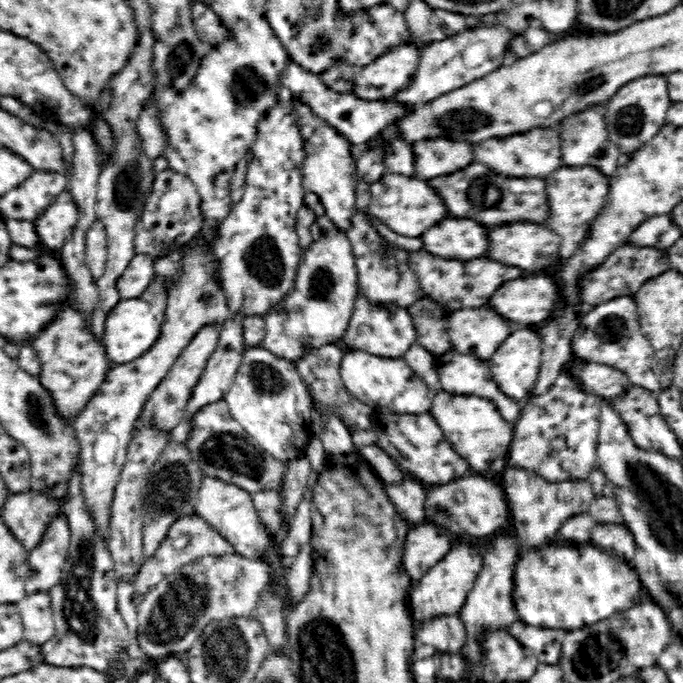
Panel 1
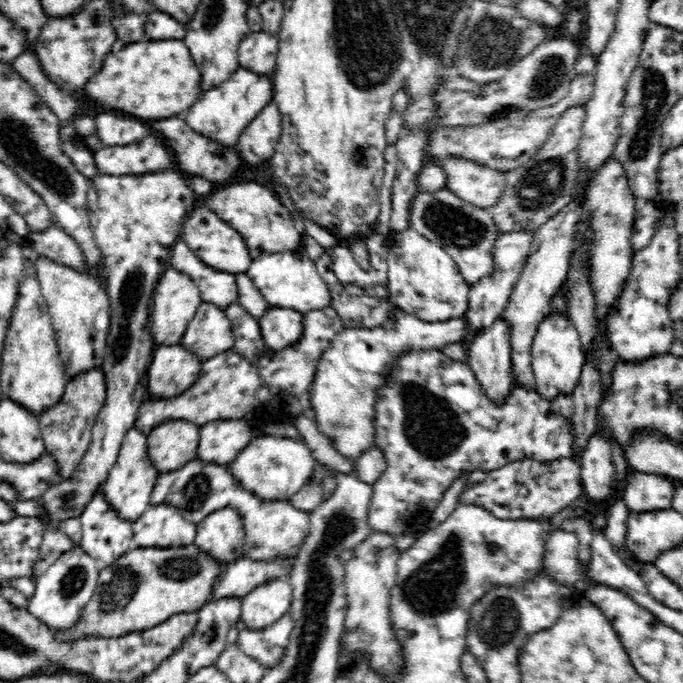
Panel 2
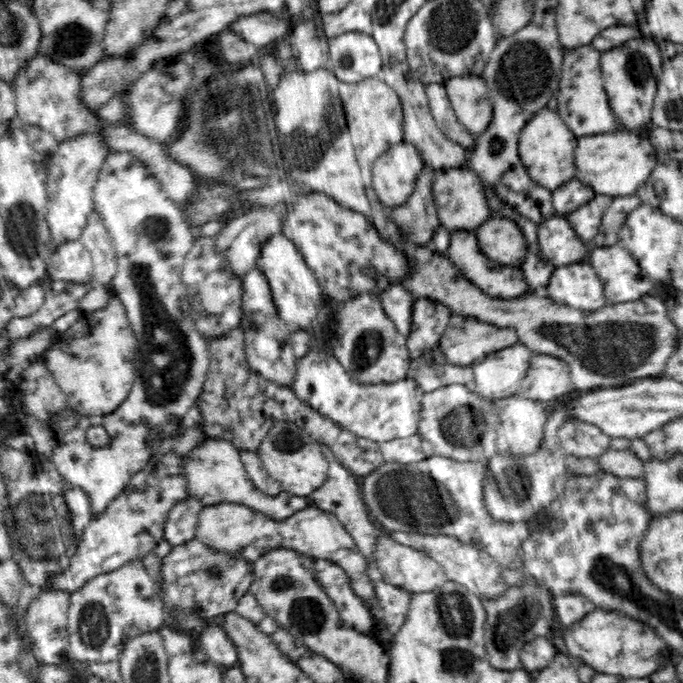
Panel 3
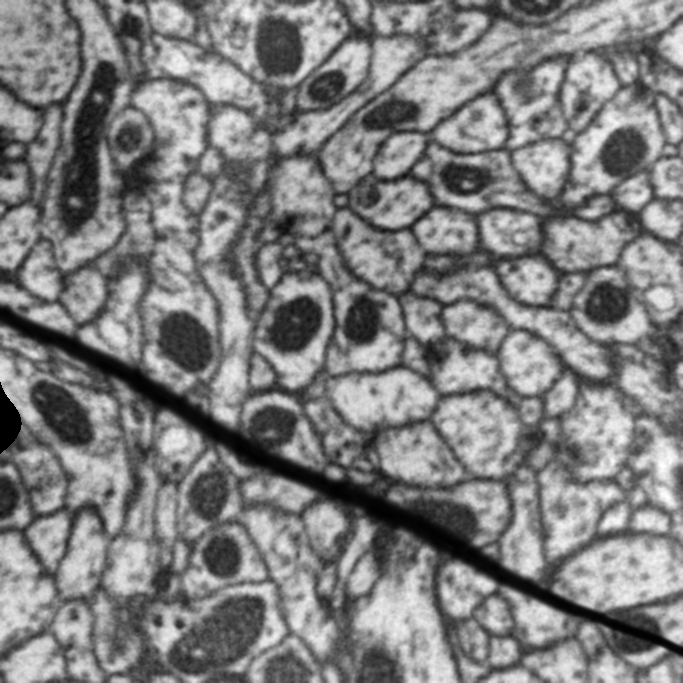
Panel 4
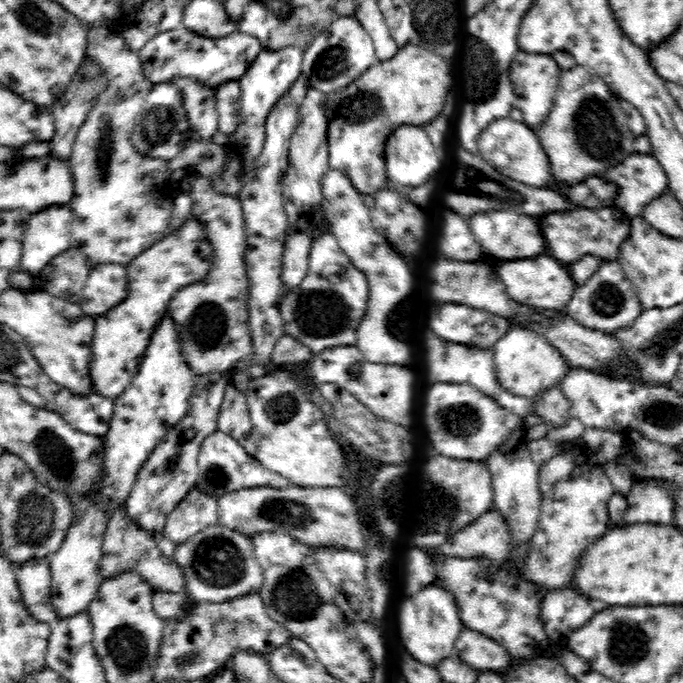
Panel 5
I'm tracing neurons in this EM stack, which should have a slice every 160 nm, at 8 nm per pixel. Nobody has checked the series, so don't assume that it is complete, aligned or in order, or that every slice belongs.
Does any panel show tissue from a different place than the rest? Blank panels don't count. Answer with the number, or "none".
none

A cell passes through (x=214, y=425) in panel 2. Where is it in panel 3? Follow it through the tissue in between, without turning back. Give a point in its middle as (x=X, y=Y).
(x=503, y=241)

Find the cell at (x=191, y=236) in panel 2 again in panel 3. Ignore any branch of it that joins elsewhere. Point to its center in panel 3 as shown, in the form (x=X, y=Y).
(x=459, y=426)

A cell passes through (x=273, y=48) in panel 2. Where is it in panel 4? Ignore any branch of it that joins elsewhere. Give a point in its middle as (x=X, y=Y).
(x=495, y=616)

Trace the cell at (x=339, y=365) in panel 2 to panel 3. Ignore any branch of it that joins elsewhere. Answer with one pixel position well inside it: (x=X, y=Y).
(x=296, y=295)

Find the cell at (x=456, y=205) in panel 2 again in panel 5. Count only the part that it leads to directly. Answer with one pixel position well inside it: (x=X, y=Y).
(x=222, y=466)

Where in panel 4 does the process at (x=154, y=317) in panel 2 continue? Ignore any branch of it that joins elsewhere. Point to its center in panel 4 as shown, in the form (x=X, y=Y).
(x=531, y=366)

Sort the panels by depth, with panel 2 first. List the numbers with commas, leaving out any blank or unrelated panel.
2, 1, 4, 5, 3

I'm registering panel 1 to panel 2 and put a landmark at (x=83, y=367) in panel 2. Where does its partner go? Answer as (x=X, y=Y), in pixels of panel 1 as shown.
(x=616, y=308)

